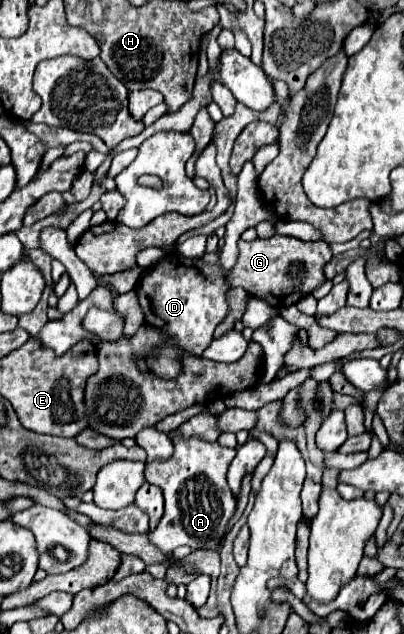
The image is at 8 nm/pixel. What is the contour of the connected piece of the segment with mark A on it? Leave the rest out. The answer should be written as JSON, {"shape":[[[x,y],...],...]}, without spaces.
{"shape":[[[169,431],[175,451],[169,459],[155,459],[145,465],[145,481],[163,491],[165,513],[153,533],[147,533],[151,543],[171,557],[175,547],[189,545],[191,549],[215,551],[225,537],[227,525],[235,515],[235,497],[227,489],[227,469],[235,457],[235,449],[209,443],[199,437],[185,439],[181,433]]]}

